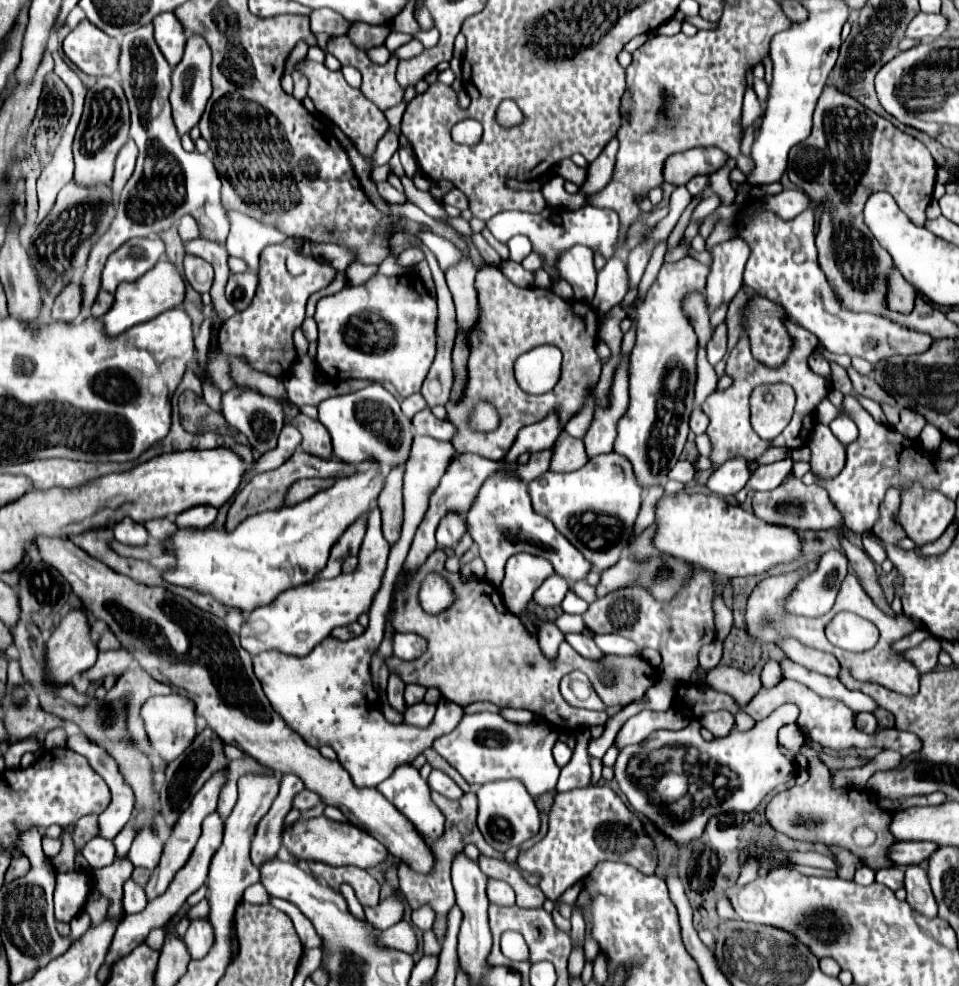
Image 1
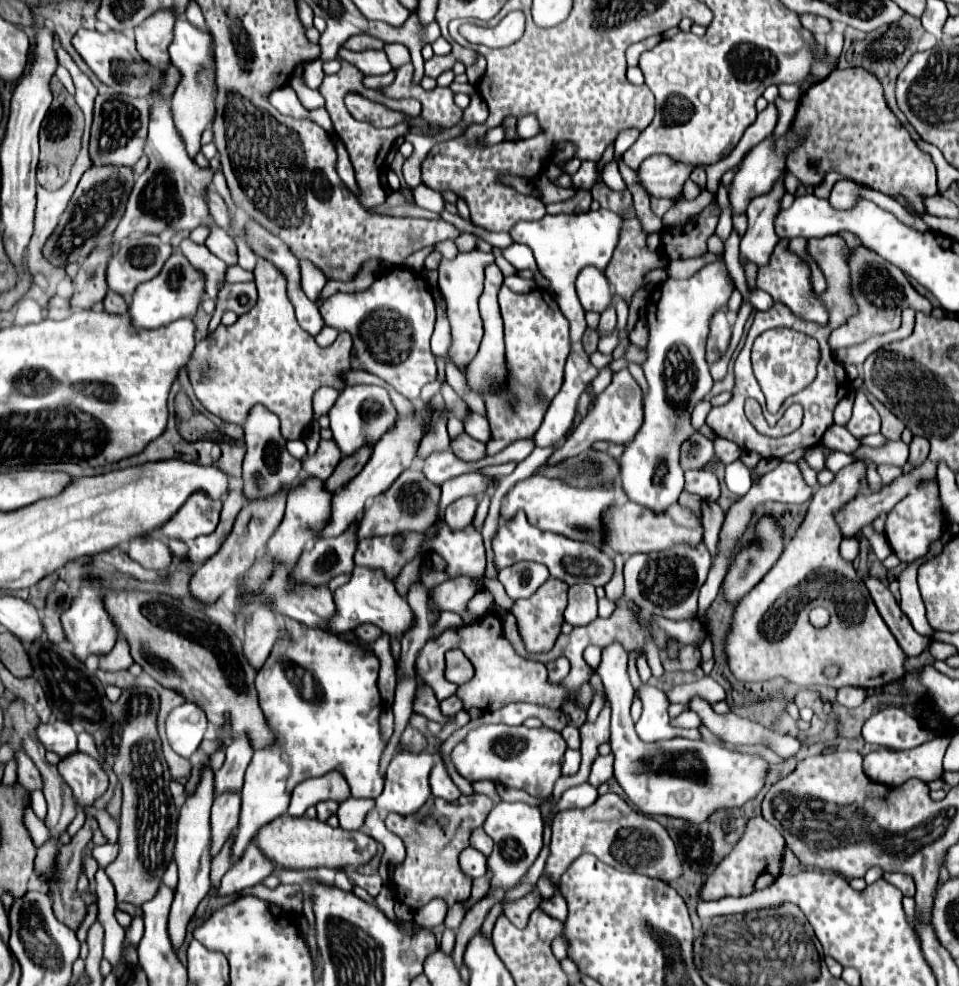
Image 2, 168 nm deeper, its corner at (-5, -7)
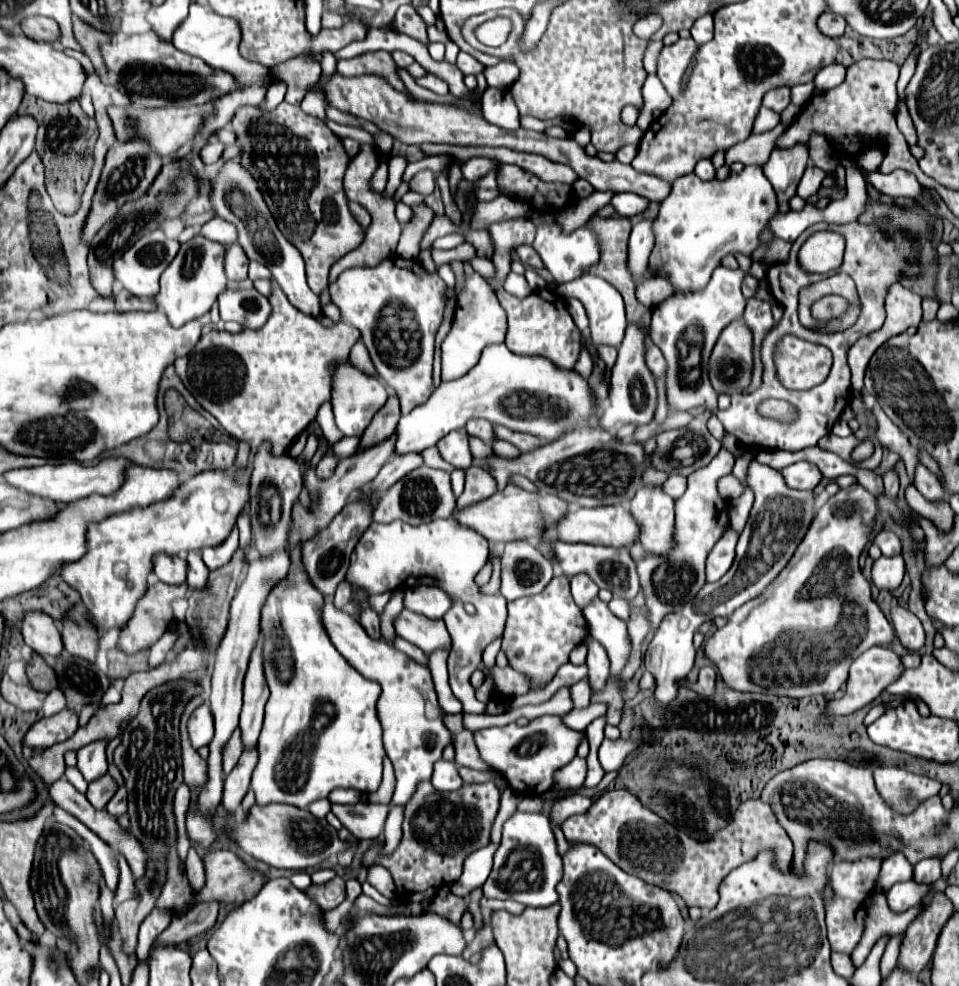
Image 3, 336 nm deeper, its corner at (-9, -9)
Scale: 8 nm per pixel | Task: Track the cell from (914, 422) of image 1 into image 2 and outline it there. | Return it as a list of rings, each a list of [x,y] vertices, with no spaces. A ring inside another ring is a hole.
[[[913,435],[911,439],[911,455],[909,455],[909,461],[915,463],[915,465],[921,465],[925,461],[925,457],[929,455],[929,441],[921,435]]]

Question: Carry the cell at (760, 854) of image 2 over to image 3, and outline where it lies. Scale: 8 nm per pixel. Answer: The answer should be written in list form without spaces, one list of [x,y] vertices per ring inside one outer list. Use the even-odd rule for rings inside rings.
[[[627,789],[605,791],[599,799],[593,801],[589,811],[569,817],[561,829],[567,841],[583,841],[599,847],[625,873],[637,875],[651,885],[679,895],[687,907],[699,907],[703,911],[709,911],[713,905],[717,905],[719,883],[735,867],[751,861],[761,849],[777,849],[775,853],[781,869],[789,869],[793,859],[793,843],[789,835],[779,825],[773,809],[761,799],[743,801],[733,813],[729,825],[713,833],[707,841],[693,839],[687,833],[675,829],[671,823],[647,809]]]

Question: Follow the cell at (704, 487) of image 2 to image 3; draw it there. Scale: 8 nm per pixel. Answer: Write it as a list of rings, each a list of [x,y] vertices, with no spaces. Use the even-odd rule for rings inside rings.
[[[725,475],[719,481],[719,493],[725,499],[737,499],[743,491],[745,491],[745,485],[741,481],[737,481],[737,477],[733,477],[733,475]]]

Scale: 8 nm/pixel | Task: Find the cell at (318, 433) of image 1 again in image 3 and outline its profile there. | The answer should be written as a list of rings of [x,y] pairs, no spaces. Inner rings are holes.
[[[329,455],[329,457],[323,457],[323,459],[319,461],[319,465],[317,465],[315,473],[317,473],[317,477],[325,479],[325,477],[331,477],[331,475],[333,475],[335,467],[337,467],[337,459]]]

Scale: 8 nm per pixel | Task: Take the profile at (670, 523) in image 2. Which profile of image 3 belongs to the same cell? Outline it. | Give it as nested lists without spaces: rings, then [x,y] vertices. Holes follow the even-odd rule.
[[[621,505],[615,507],[593,507],[577,509],[565,515],[565,521],[555,527],[557,539],[565,543],[591,543],[591,545],[609,545],[609,547],[629,547],[639,537],[639,527],[633,515]]]

